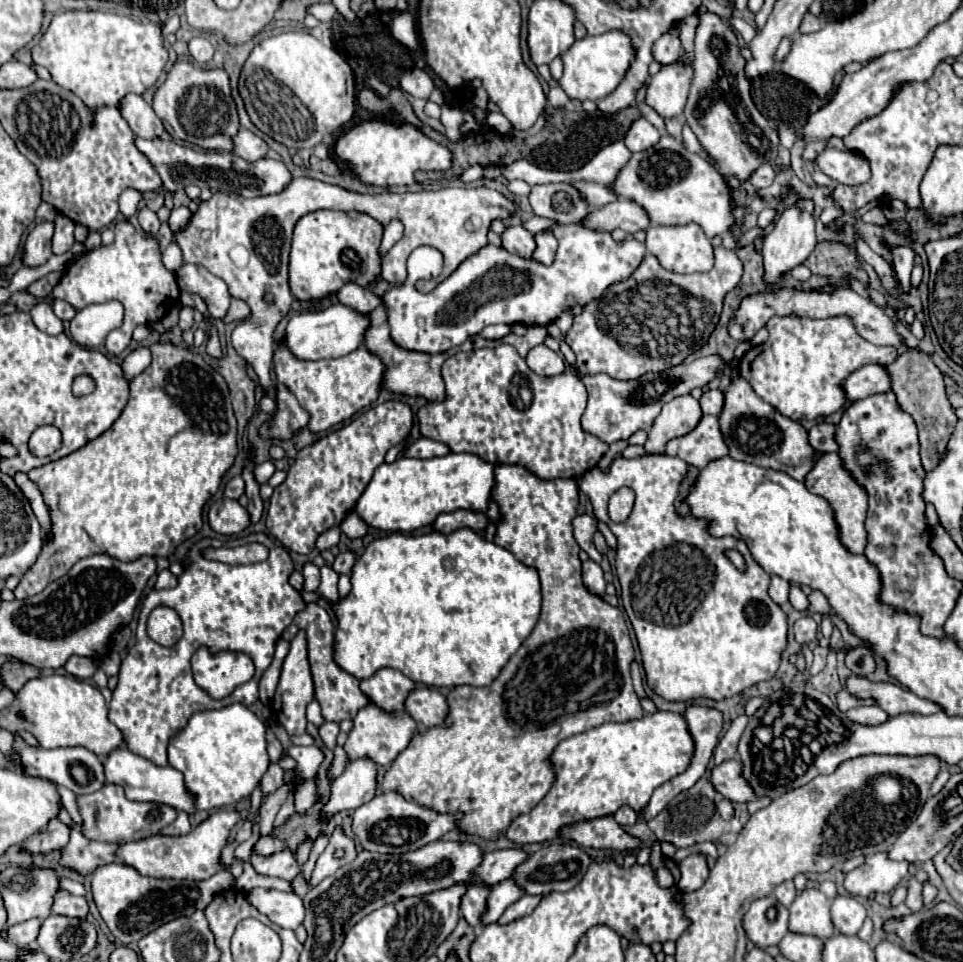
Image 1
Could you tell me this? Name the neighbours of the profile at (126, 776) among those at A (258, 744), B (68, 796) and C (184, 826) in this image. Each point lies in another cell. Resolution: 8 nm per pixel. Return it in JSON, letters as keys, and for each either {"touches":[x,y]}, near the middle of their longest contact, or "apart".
{"A":{"touches":[184,784]},"B":"apart","C":{"touches":[184,812]}}

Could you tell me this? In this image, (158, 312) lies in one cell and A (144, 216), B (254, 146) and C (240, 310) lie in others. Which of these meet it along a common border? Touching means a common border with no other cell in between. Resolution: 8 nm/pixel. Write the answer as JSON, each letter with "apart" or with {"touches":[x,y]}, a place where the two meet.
{"A":{"touches":[143,230]},"B":"apart","C":"apart"}

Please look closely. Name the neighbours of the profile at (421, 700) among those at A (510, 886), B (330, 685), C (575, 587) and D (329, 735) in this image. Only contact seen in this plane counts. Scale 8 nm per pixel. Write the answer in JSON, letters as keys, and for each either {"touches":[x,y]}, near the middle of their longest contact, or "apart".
{"A":"apart","B":"apart","C":{"touches":[442,721]},"D":"apart"}

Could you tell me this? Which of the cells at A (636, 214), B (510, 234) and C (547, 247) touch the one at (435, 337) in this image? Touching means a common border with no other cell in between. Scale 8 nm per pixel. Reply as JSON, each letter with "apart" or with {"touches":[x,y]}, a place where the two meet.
{"A":{"touches":[595,229]},"B":{"touches":[514,253]},"C":{"touches":[555,252]}}

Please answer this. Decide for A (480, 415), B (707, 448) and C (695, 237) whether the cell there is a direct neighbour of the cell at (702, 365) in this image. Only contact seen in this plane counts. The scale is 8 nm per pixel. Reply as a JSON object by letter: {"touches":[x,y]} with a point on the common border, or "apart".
{"A":{"touches":[584,411]},"B":"apart","C":"apart"}

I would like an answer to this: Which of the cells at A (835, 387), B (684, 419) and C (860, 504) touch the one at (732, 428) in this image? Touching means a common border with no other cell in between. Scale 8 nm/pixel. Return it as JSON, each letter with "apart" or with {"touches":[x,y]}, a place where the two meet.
{"A":{"touches":[768,402]},"B":"apart","C":{"touches":[811,468]}}

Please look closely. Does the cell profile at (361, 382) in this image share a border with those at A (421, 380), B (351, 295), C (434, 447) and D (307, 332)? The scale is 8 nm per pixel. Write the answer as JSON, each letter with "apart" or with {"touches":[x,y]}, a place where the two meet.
{"A":{"touches":[381,359]},"B":"apart","C":"apart","D":{"touches":[319,358]}}

